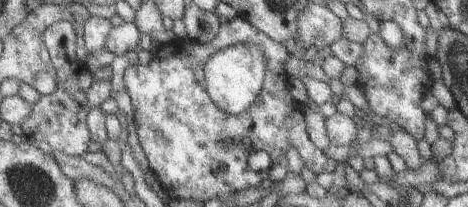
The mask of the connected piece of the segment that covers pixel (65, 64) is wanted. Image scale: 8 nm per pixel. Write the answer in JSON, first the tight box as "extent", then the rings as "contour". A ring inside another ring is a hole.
{"extent":[18,20,92,157],"contour":[[[59,20],[43,30],[41,39],[45,49],[46,61],[55,70],[57,85],[48,94],[39,96],[32,103],[31,111],[18,125],[22,129],[22,137],[29,144],[43,153],[63,152],[71,157],[80,157],[86,151],[86,143],[91,133],[86,126],[86,115],[90,107],[86,100],[85,90],[92,82],[87,67],[75,55],[76,35],[71,22]]]}

